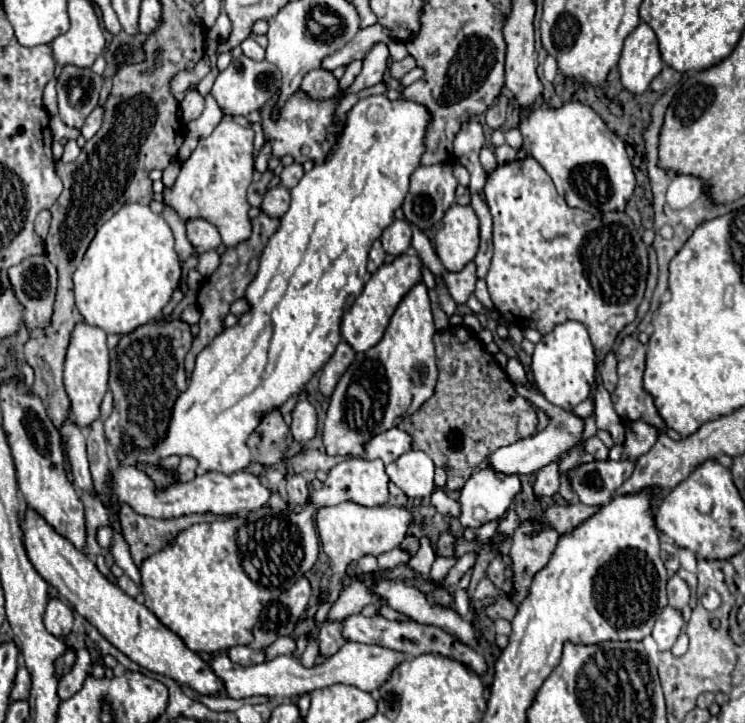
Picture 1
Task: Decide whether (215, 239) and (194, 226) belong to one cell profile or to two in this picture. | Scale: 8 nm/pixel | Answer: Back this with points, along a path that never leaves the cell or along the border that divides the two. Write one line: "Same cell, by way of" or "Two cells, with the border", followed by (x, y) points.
Same cell, by way of (201, 234)

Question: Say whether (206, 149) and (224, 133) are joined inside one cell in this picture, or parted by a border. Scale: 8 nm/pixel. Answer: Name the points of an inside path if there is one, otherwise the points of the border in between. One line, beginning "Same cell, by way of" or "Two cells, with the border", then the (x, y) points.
Same cell, by way of (223, 149)

